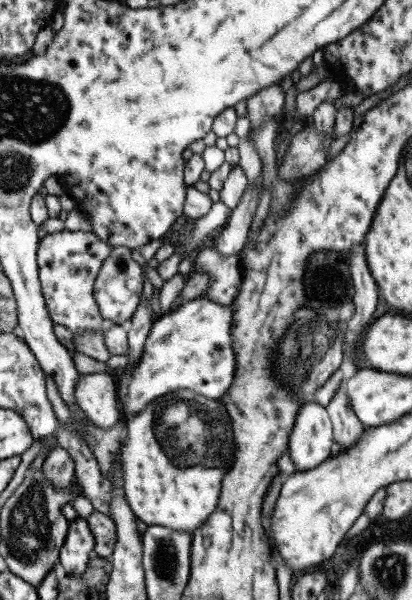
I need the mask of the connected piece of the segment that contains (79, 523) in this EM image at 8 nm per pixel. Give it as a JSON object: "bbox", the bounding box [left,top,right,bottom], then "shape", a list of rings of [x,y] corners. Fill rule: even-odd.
{"bbox":[58,516,94,577],"shape":[[[77,516],[68,521],[58,558],[58,564],[64,569],[66,577],[79,577],[86,572],[89,556],[93,554],[94,543],[85,519]]]}

